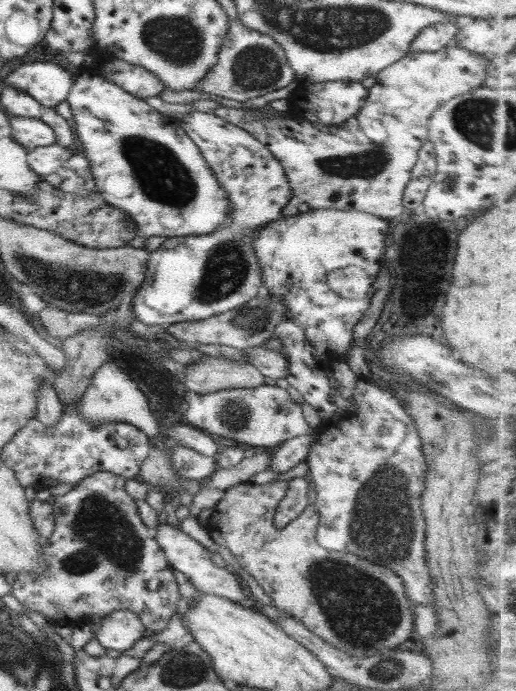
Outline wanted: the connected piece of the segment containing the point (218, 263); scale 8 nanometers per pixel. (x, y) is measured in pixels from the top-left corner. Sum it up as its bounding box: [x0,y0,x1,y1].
[131,111,294,325]

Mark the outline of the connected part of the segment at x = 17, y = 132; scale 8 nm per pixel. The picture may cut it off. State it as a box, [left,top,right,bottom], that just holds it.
[9,116,56,150]

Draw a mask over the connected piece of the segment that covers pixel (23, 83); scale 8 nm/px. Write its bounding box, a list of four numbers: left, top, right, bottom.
[2,60,72,108]

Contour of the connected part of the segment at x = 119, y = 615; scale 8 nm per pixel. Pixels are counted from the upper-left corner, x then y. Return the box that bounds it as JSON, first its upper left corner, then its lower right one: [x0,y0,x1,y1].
[95,609,149,652]

